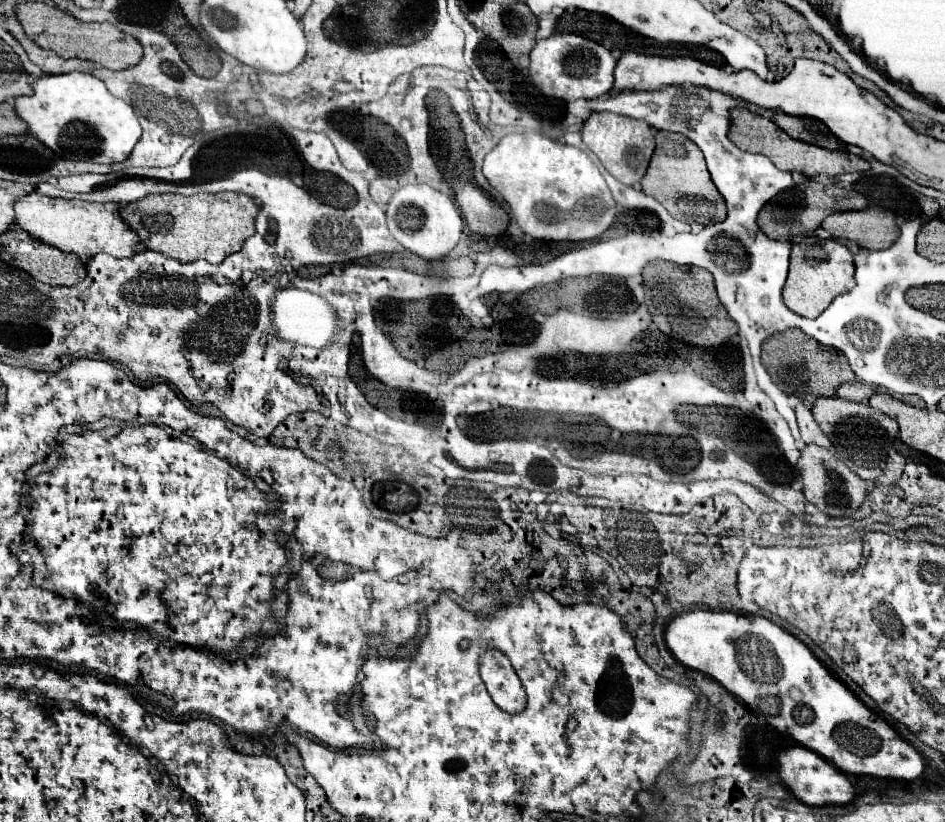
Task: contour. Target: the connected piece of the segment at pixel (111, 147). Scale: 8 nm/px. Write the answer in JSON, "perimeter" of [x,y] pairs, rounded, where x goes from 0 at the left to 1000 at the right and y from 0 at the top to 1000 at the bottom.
{"perimeter":[[[94,89],[46,91],[35,101],[33,118],[18,118],[16,135],[31,152],[43,174],[54,179],[62,191],[77,196],[124,198],[132,196],[143,174],[149,169],[147,145],[137,125],[120,118],[111,101]]]}

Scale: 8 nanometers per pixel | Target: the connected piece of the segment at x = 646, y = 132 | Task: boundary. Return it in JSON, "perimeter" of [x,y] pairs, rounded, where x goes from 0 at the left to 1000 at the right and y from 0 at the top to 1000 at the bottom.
{"perimeter":[[[625,137],[625,142],[617,152],[617,174],[634,191],[638,203],[657,223],[674,225],[689,196],[693,184],[693,164],[691,157],[676,145],[657,142],[653,137]]]}

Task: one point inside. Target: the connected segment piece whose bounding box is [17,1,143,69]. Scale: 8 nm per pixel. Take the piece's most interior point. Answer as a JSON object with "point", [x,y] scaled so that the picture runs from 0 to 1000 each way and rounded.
{"point":[57,35]}

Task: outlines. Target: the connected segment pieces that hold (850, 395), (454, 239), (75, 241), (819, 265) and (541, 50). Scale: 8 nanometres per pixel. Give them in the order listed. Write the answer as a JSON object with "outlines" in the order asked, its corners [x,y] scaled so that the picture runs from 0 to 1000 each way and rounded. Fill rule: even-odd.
{"outlines":[[[[903,464],[903,466],[894,466],[886,473],[886,481],[892,485],[901,485],[901,488],[917,488],[922,481],[926,478],[926,473],[917,466],[911,464]]],[[[429,225],[424,227],[410,249],[410,276],[414,286],[435,308],[448,315],[467,315],[484,296],[490,281],[490,266],[473,235],[458,230],[456,225]]],[[[31,235],[16,245],[16,274],[35,286],[35,291],[43,291],[46,296],[84,313],[98,313],[103,308],[139,313],[147,298],[145,286],[128,266],[124,247],[96,247],[84,242],[69,245],[54,242],[43,235]]],[[[850,288],[848,296],[839,298],[835,337],[829,349],[831,371],[850,386],[869,383],[884,361],[898,356],[905,347],[903,339],[903,308],[894,300],[894,296],[886,291],[867,291],[867,288]]],[[[583,43],[579,47],[568,50],[562,62],[562,82],[560,94],[575,116],[608,123],[608,120],[630,120],[647,111],[649,106],[649,84],[653,74],[638,55],[619,47],[615,43]]]]}

